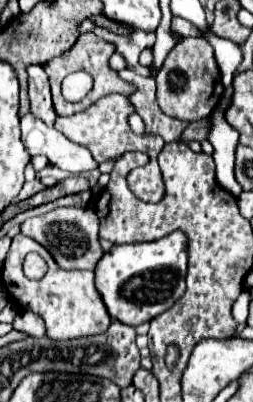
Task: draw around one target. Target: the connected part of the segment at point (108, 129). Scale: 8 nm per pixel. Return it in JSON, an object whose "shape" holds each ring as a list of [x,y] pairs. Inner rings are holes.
{"shape":[[[111,93],[81,113],[75,113],[69,117],[57,117],[55,129],[61,131],[65,137],[69,137],[73,143],[87,147],[99,163],[115,159],[125,151],[143,151],[151,159],[157,157],[165,145],[163,137],[159,137],[159,135],[135,135],[129,127],[129,115],[131,113],[135,113],[135,107],[131,105],[131,101],[125,95]]]}

